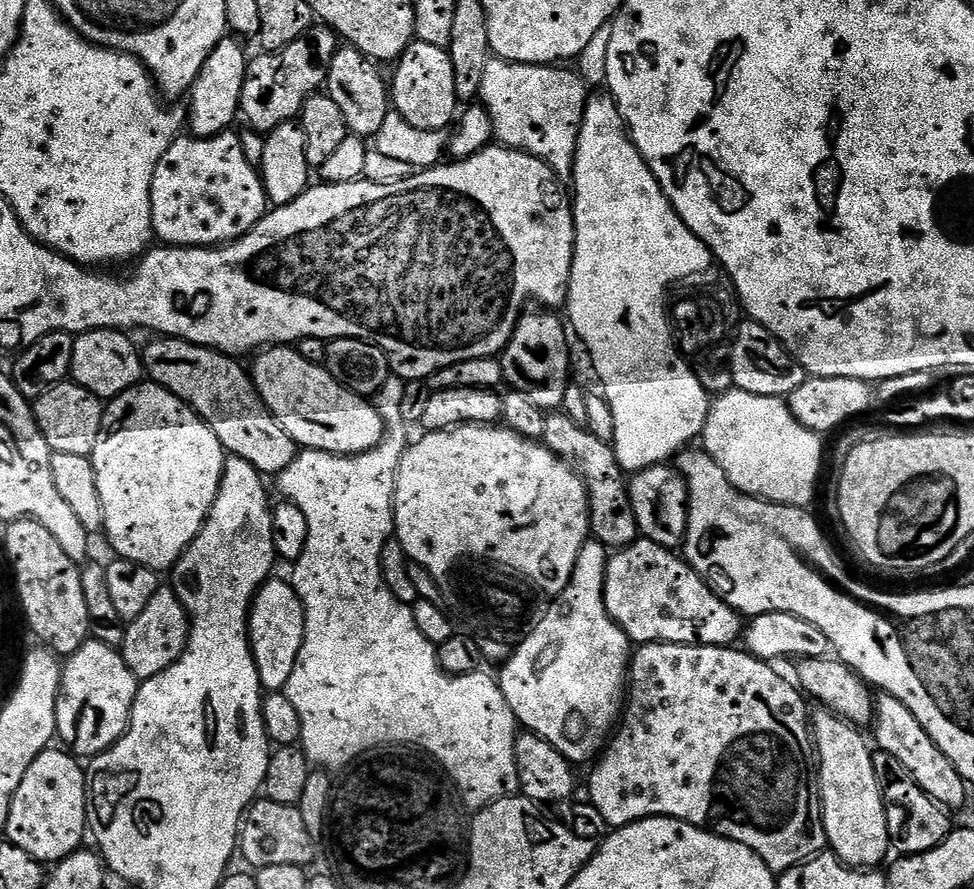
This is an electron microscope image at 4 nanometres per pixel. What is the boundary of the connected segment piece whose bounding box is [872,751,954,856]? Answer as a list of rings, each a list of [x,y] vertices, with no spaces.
[[[877,751],[872,757],[876,777],[880,783],[880,793],[884,796],[884,809],[888,823],[888,839],[897,853],[905,856],[916,856],[919,852],[934,850],[941,842],[952,833],[954,821],[941,805],[924,793],[914,782],[910,770],[898,762],[890,754]]]

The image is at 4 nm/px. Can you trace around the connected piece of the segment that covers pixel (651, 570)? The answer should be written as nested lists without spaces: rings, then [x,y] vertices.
[[[643,538],[637,539],[636,543],[629,544],[626,548],[619,549],[619,551],[608,560],[605,570],[604,602],[610,618],[628,635],[631,643],[636,646],[641,644],[654,644],[657,642],[661,644],[709,644],[715,648],[735,645],[737,641],[741,639],[746,627],[745,621],[742,619],[740,613],[735,612],[733,608],[692,569],[687,559],[680,557],[679,560],[676,555],[677,553],[675,551],[658,546],[654,542]]]

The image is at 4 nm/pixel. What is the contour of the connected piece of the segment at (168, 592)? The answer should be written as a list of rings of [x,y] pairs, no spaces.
[[[161,587],[160,591],[154,594],[154,598],[150,598],[146,610],[142,610],[142,614],[131,620],[124,630],[122,655],[126,666],[136,675],[137,681],[154,678],[154,674],[166,670],[184,653],[184,647],[188,645],[189,623],[184,605],[171,587]]]

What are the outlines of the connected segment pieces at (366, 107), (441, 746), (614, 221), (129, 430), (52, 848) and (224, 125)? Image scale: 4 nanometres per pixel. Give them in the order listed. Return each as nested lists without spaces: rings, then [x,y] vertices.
[[[351,46],[337,47],[334,58],[328,63],[328,78],[326,81],[326,94],[330,98],[334,98],[334,102],[338,102],[338,110],[342,110],[342,118],[346,118],[346,126],[349,133],[353,136],[361,138],[375,138],[378,134],[382,122],[386,118],[386,114],[390,111],[390,88],[380,77],[380,72],[375,63],[363,56],[358,49]]]
[[[392,374],[389,375],[388,381],[380,387],[379,392],[375,393],[374,403],[380,412],[380,416],[384,419],[384,437],[382,442],[377,448],[372,448],[368,452],[363,452],[357,456],[335,456],[332,452],[319,452],[313,448],[307,450],[297,451],[294,462],[290,462],[290,466],[286,466],[286,470],[282,470],[278,473],[278,480],[280,480],[280,492],[285,501],[294,506],[298,506],[298,510],[302,510],[302,514],[306,514],[306,526],[308,527],[308,537],[306,538],[306,550],[300,555],[299,558],[291,565],[292,576],[290,576],[290,583],[294,591],[297,592],[298,598],[301,600],[302,610],[305,611],[305,636],[302,642],[301,649],[298,652],[297,662],[294,663],[294,670],[290,675],[289,682],[286,687],[286,695],[290,698],[290,703],[294,705],[294,710],[298,710],[298,718],[302,722],[302,730],[300,731],[300,743],[299,747],[303,748],[305,754],[308,756],[309,765],[315,766],[320,770],[343,770],[352,763],[353,760],[358,759],[363,752],[370,752],[373,748],[381,746],[415,746],[417,749],[423,750],[447,775],[450,777],[451,783],[455,784],[465,805],[469,809],[479,810],[481,808],[487,808],[489,804],[494,803],[496,800],[500,800],[504,796],[510,796],[520,792],[520,783],[518,782],[518,770],[516,769],[516,737],[518,735],[518,723],[515,718],[515,714],[512,713],[512,708],[507,704],[506,698],[503,697],[502,690],[499,684],[497,684],[497,677],[495,675],[487,676],[484,670],[477,670],[474,672],[466,673],[464,675],[448,675],[444,672],[442,665],[440,665],[439,658],[437,656],[437,645],[426,642],[426,637],[423,636],[422,630],[418,630],[418,622],[414,622],[414,614],[412,613],[409,605],[403,604],[398,598],[394,598],[394,594],[386,586],[384,581],[384,575],[382,574],[382,550],[386,546],[388,540],[393,539],[394,529],[396,526],[396,475],[398,474],[398,466],[402,462],[402,454],[408,449],[410,443],[409,425],[402,422],[402,390],[404,389],[406,381],[401,376]]]
[[[601,90],[597,96],[596,93],[589,95],[584,103],[571,180],[576,249],[568,283],[567,319],[571,331],[580,335],[581,342],[592,355],[596,376],[604,387],[602,395],[614,414],[614,438],[611,445],[616,449],[616,461],[625,473],[635,474],[647,468],[667,465],[691,445],[688,444],[691,440],[699,441],[704,435],[710,394],[702,382],[698,382],[694,370],[688,365],[674,339],[666,304],[664,308],[664,291],[668,287],[671,289],[677,282],[709,271],[713,267],[714,257],[666,198],[662,186],[629,136],[616,99],[607,91]]]
[[[137,386],[123,392],[105,407],[102,430],[90,459],[98,482],[98,498],[102,500],[102,532],[108,535],[109,546],[119,559],[164,574],[175,568],[180,555],[192,545],[208,520],[218,498],[226,453],[214,430],[190,405],[170,390],[144,387]]]
[[[50,746],[34,758],[30,770],[26,770],[22,778],[22,786],[18,786],[12,799],[7,843],[26,850],[33,860],[48,866],[66,859],[83,845],[80,843],[84,836],[86,840],[88,827],[88,781],[80,764],[77,757],[56,746]]]
[[[225,38],[220,45],[211,52],[198,74],[198,78],[192,83],[190,97],[192,101],[186,107],[186,124],[193,136],[217,136],[219,132],[229,131],[233,127],[232,119],[240,112],[240,99],[242,98],[242,86],[244,75],[248,73],[249,57],[244,56],[244,48],[241,41],[236,38]]]

